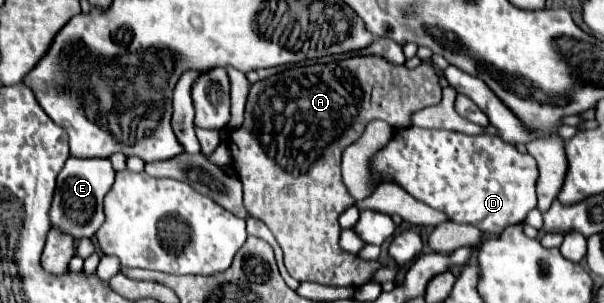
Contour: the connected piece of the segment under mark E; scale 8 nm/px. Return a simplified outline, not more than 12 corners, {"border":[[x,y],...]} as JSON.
{"border":[[69,157],[51,223],[75,239],[105,221],[109,159]]}

